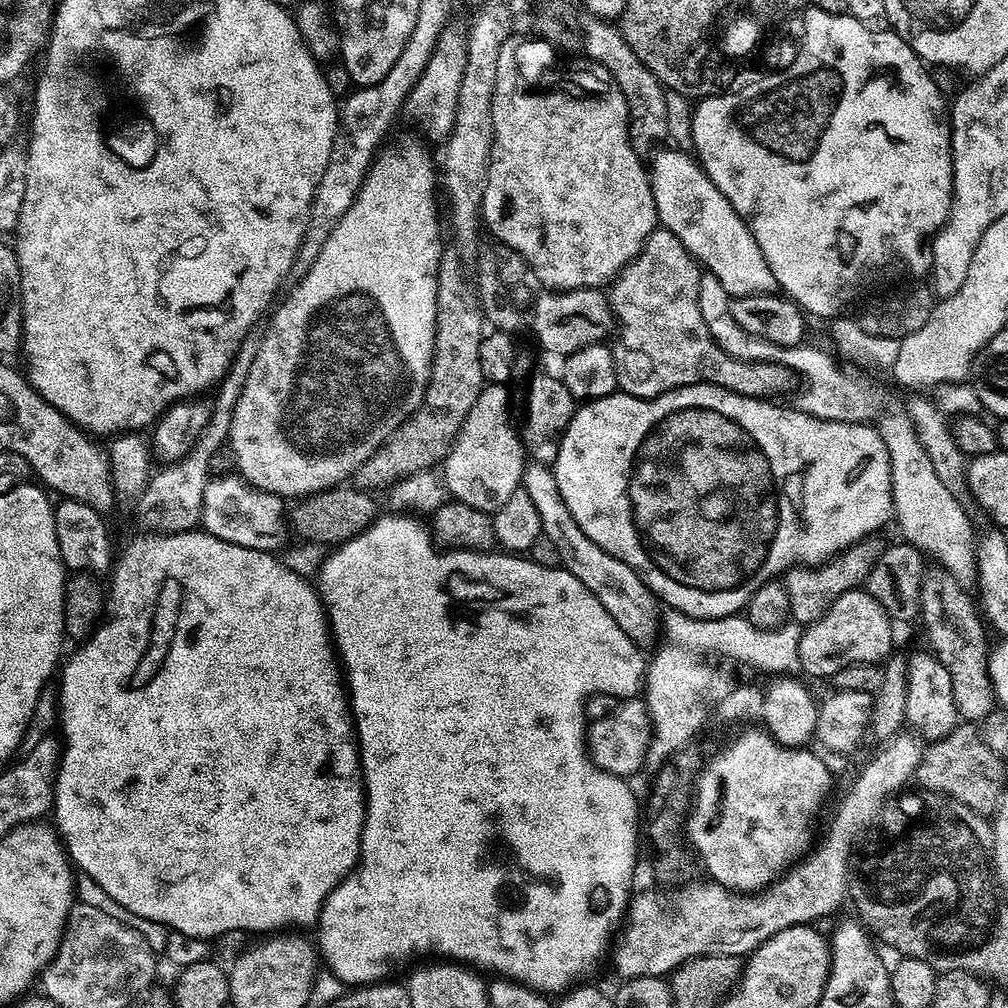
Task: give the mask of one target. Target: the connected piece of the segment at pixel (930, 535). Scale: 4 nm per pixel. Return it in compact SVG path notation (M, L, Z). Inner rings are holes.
M885 415L879 421L878 431L888 451L888 463L892 466L894 520L904 531L903 539L919 548L921 553L932 555L941 564L937 565L960 584L971 585L976 579L977 545L974 536L972 540L972 524L963 506L940 481L907 415Z

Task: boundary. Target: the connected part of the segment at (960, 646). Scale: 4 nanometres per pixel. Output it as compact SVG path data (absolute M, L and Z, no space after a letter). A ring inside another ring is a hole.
M985 625L978 628L932 628L926 634L927 647L938 662L946 668L946 674L950 674L950 686L952 687L952 698L957 713L968 720L983 721L984 717L994 710L994 693L992 691L992 680L988 677L988 654L990 643L984 638L986 636Z

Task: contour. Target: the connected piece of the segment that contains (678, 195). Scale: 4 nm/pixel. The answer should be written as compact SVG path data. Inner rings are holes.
M657 151L650 160L650 183L659 223L665 224L665 229L680 240L680 247L722 282L729 297L775 293L778 285L774 274L744 217L734 210L689 153L688 157L684 152L664 151Z

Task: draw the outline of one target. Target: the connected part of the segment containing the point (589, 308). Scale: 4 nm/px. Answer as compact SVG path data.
M600 288L544 290L533 299L530 307L530 330L548 352L566 358L591 344L607 341L614 332L614 308Z

